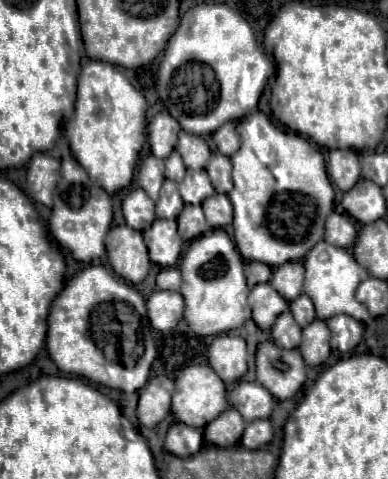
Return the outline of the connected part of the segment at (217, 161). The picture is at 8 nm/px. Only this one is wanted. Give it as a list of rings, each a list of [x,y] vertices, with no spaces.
[[[216,152],[208,164],[208,174],[210,174],[210,180],[212,180],[212,186],[216,188],[216,192],[222,192],[222,194],[228,194],[230,188],[232,188],[232,164],[230,164],[230,158]]]

